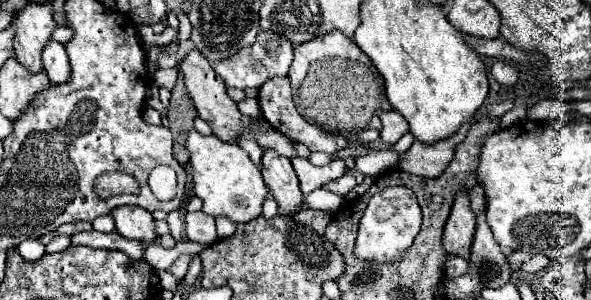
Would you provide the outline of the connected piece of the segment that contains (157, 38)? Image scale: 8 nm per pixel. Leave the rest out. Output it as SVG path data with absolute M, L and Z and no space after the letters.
M140 25L138 27L138 37L140 37L140 45L144 49L150 49L150 47L160 47L160 45L170 43L176 37L176 30L172 29L172 27L166 27L164 33L156 35L150 26Z

